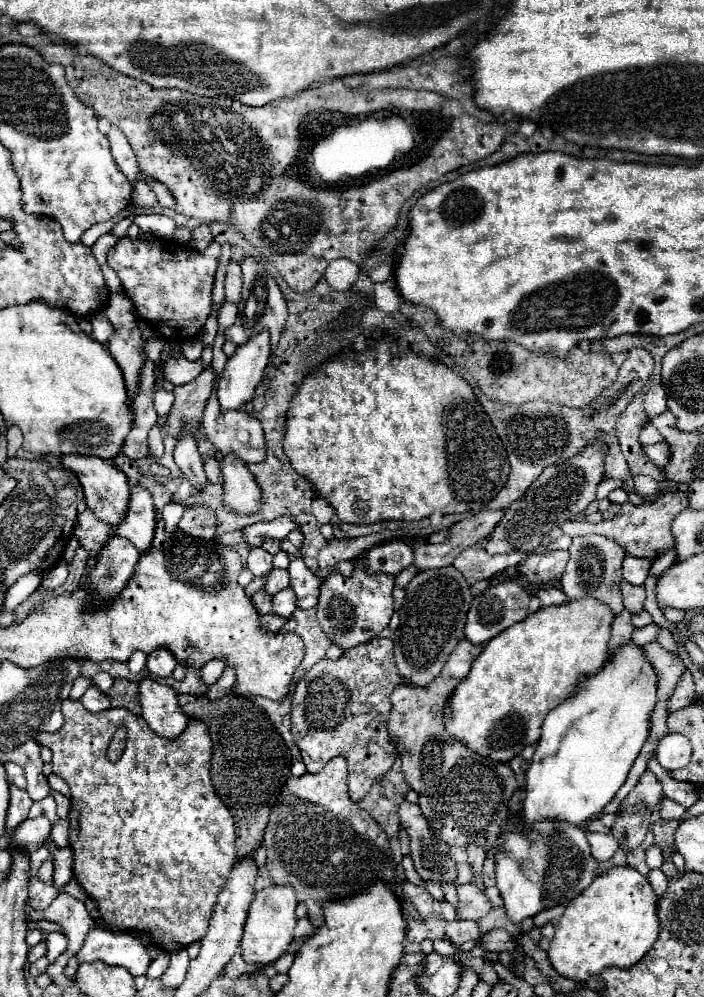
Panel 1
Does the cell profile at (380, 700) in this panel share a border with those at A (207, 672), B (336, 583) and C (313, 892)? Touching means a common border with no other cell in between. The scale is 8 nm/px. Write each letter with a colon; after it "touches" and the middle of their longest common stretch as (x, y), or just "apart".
A: apart
B: touches (361, 644)
C: touches (346, 778)

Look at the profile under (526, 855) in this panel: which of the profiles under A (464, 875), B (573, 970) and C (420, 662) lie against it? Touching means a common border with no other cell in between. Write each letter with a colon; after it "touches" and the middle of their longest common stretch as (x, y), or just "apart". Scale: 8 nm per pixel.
A: apart
B: touches (584, 888)
C: apart

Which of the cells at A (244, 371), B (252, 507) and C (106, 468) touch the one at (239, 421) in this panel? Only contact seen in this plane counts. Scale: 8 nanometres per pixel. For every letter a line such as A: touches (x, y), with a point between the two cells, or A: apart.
A: touches (219, 405)
B: touches (237, 457)
C: apart

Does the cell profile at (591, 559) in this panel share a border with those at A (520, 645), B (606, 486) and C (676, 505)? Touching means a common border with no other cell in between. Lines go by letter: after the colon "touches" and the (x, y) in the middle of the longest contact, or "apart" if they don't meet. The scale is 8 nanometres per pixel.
A: touches (595, 600)
B: apart
C: touches (604, 536)

